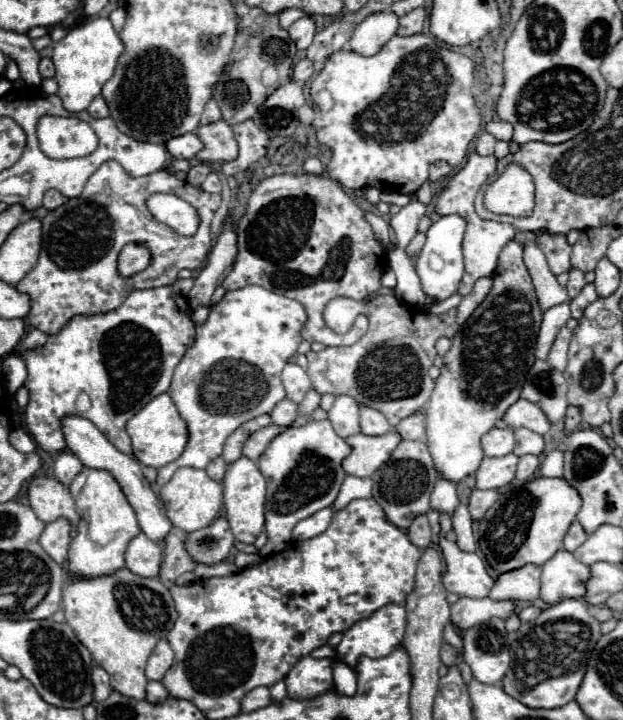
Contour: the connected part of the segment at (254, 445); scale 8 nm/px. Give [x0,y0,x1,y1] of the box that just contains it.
[243,426,283,460]

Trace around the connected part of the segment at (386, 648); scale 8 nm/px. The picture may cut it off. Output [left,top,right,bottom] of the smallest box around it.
[337,604,407,668]

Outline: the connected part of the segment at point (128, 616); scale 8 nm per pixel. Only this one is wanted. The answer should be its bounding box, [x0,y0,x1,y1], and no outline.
[63,560,177,700]

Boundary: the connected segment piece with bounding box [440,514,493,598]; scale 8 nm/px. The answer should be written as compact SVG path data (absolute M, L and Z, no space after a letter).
M440 514L440 526L441 552L447 562L447 572L441 580L445 590L469 598L487 596L493 586L493 578L487 574L483 560L473 552L459 550L455 542L449 542L445 538L445 534L452 530L452 521L448 514Z

